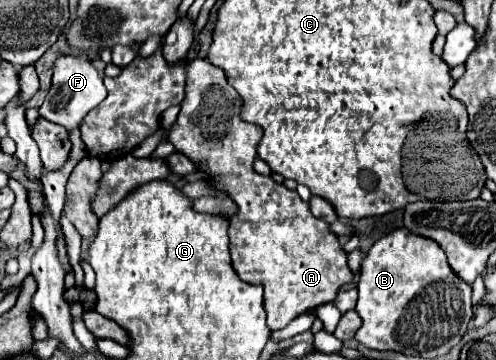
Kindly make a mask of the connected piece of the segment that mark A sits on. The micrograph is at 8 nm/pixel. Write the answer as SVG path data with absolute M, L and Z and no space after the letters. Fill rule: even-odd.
M203 58L191 60L187 64L187 96L181 104L177 122L169 130L169 142L175 146L175 150L201 164L201 170L211 176L211 182L237 202L239 212L235 218L229 218L229 250L233 268L241 280L261 284L265 288L267 326L271 330L281 330L299 314L333 302L339 288L353 280L353 272L347 266L347 252L341 248L337 234L331 232L331 226L325 220L315 218L309 212L309 204L303 202L297 192L287 190L283 184L277 184L275 180L253 170L259 140L261 128L241 120L241 98L233 88L229 88L225 72Z

